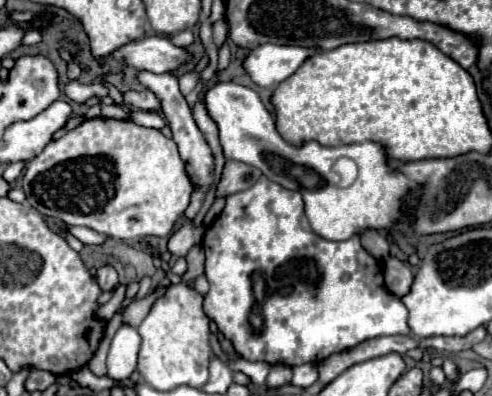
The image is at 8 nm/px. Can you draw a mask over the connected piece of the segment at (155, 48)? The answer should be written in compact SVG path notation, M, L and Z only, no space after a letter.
M158 35L142 37L138 41L128 41L120 49L116 49L112 57L122 61L124 65L146 69L152 73L168 73L190 59L186 49L176 47L166 37Z

